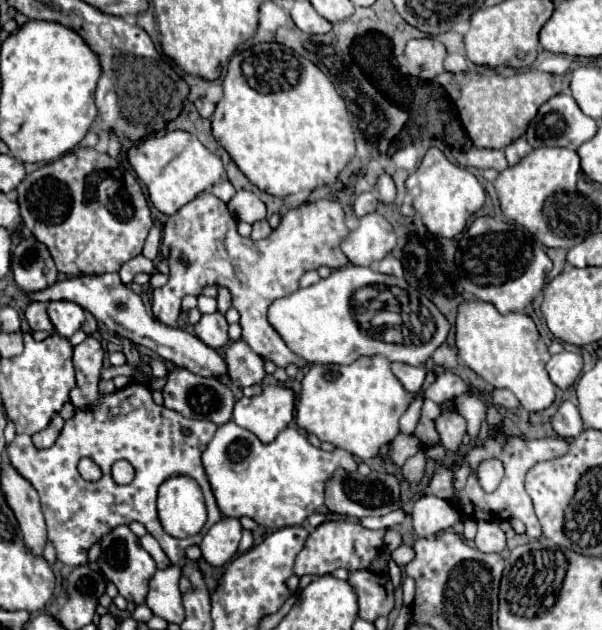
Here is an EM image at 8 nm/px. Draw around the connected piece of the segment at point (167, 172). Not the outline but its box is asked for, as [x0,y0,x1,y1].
[126,131,224,215]

